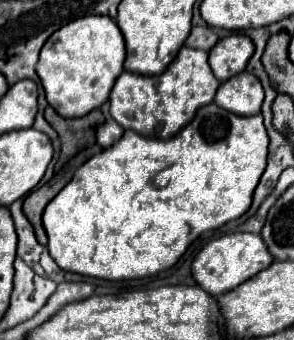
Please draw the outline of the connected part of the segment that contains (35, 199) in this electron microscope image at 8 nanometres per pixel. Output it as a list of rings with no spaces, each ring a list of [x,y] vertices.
[[[66,166],[66,168],[64,168],[62,172],[58,172],[48,184],[44,184],[44,186],[32,190],[32,192],[24,198],[24,202],[22,202],[22,210],[24,210],[26,218],[30,220],[30,224],[34,226],[36,238],[38,238],[38,242],[40,242],[42,246],[46,246],[46,242],[48,242],[48,240],[46,240],[46,232],[44,232],[44,228],[42,228],[42,212],[44,212],[46,204],[60,192],[60,188],[70,180],[70,174],[72,174],[72,170]]]

